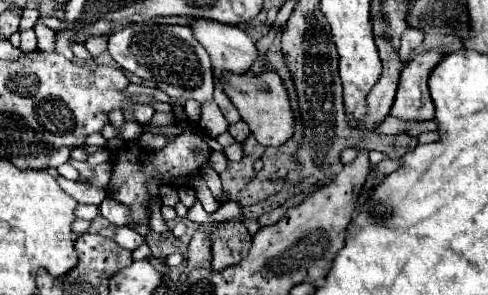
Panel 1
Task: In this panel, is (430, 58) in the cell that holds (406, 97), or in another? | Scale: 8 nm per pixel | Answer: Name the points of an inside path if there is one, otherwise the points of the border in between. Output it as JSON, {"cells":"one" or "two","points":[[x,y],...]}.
{"cells":"one","points":[[416,77]]}

